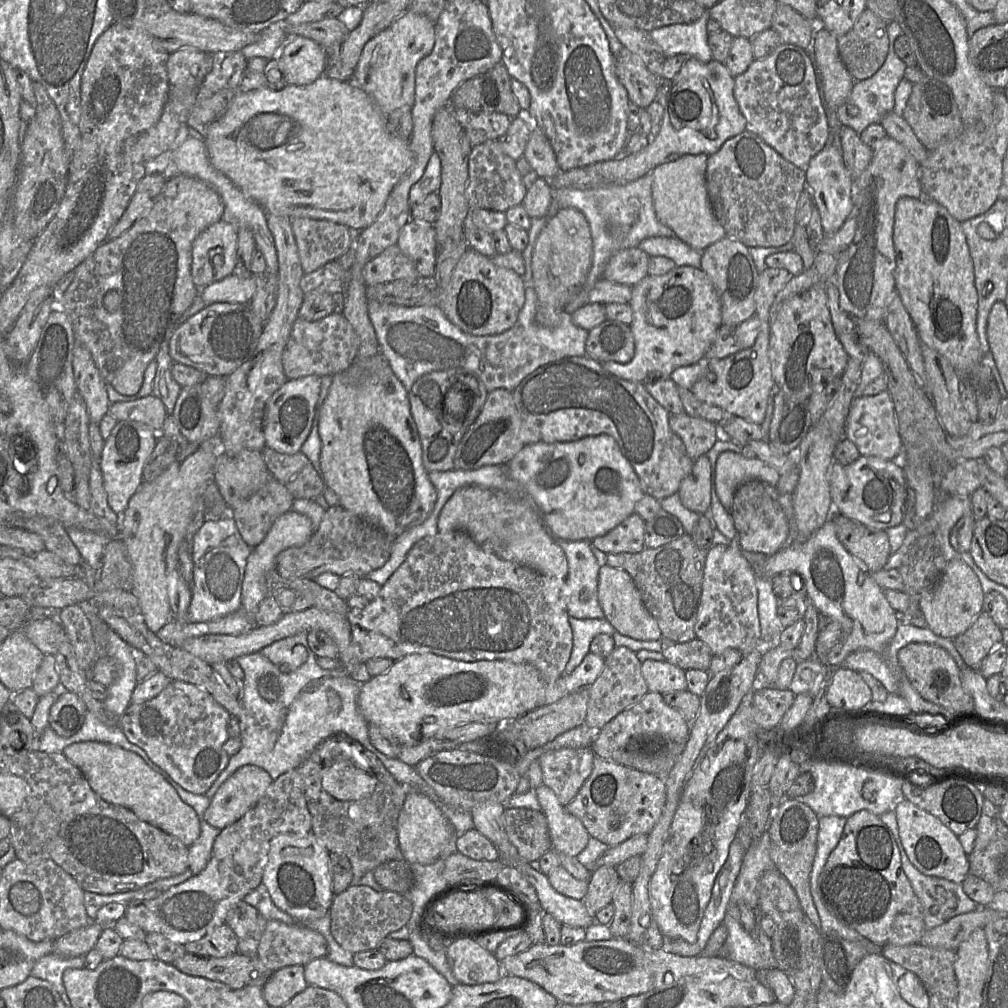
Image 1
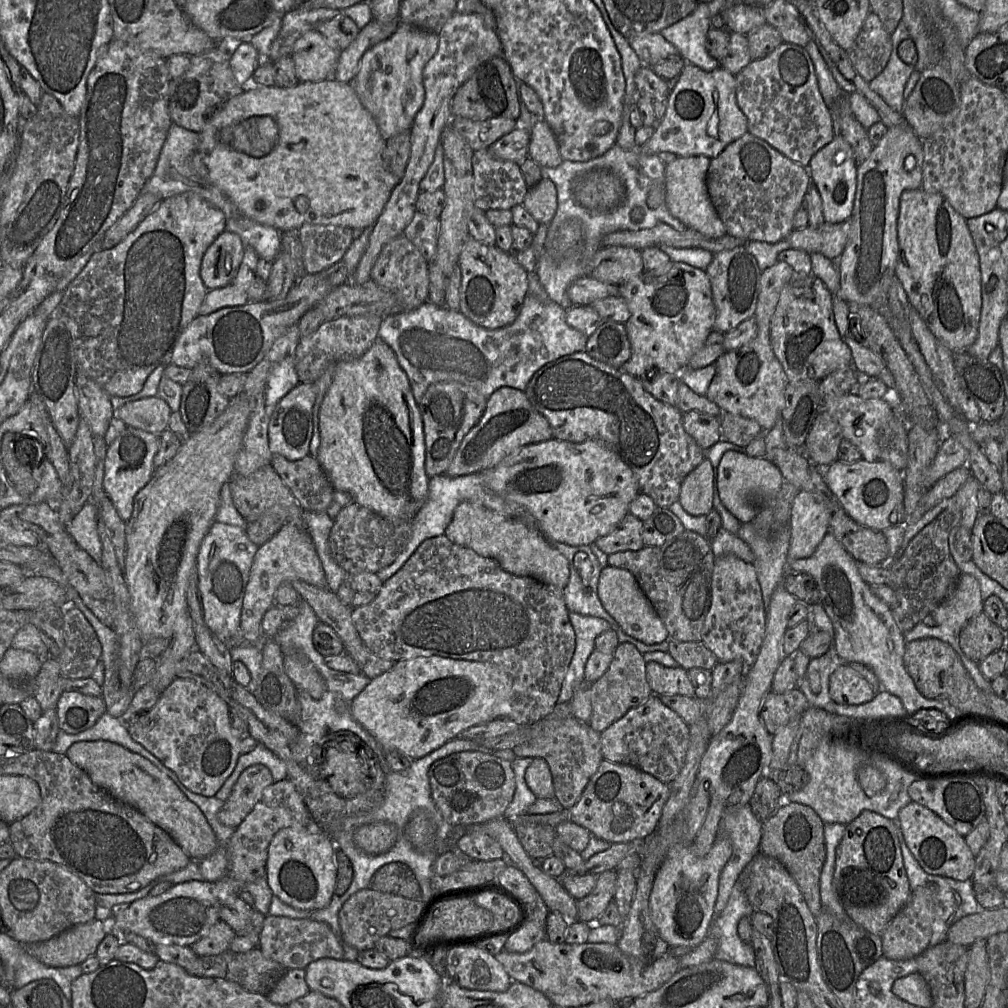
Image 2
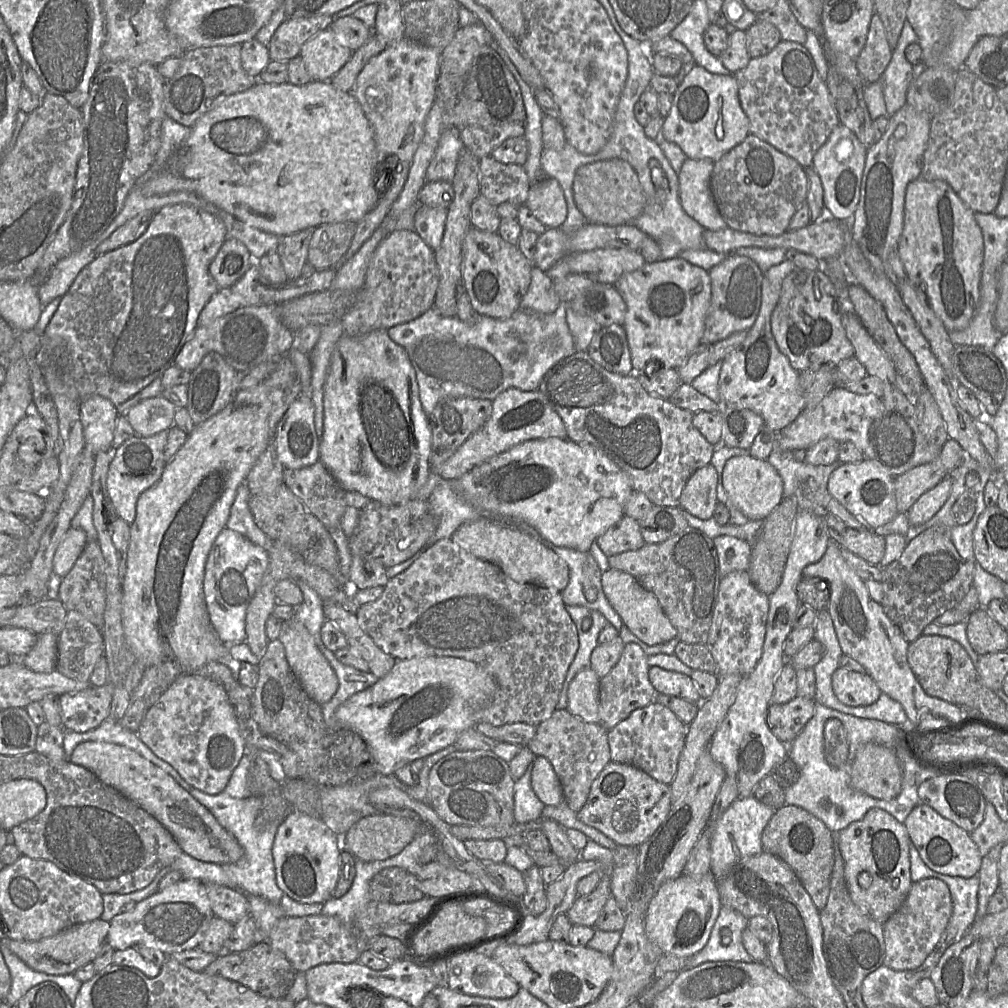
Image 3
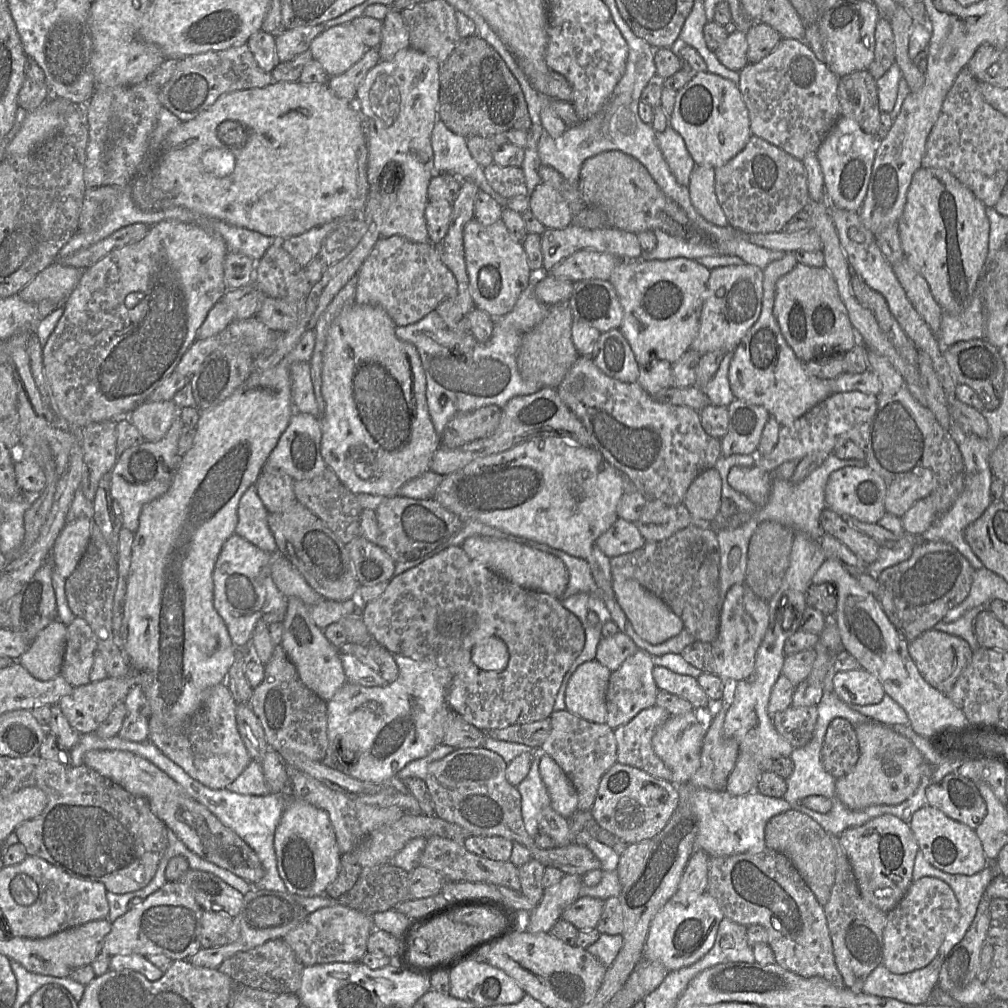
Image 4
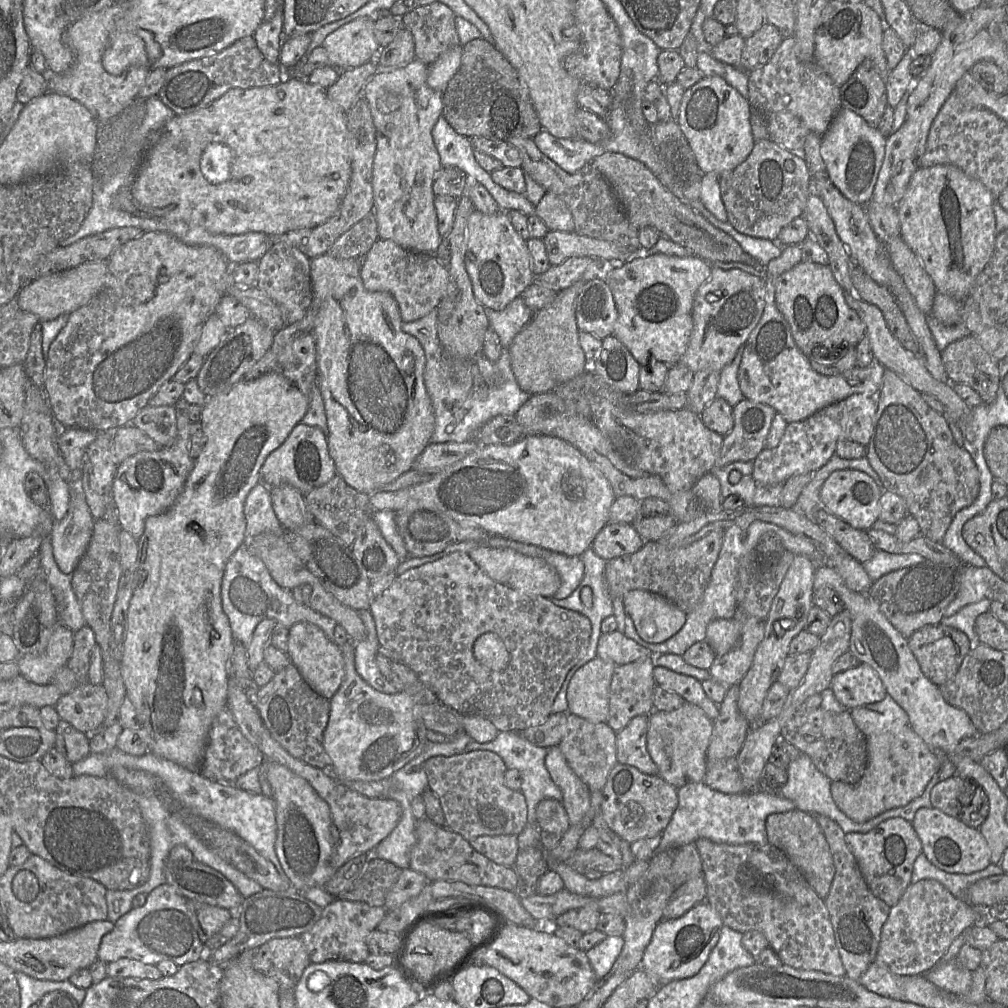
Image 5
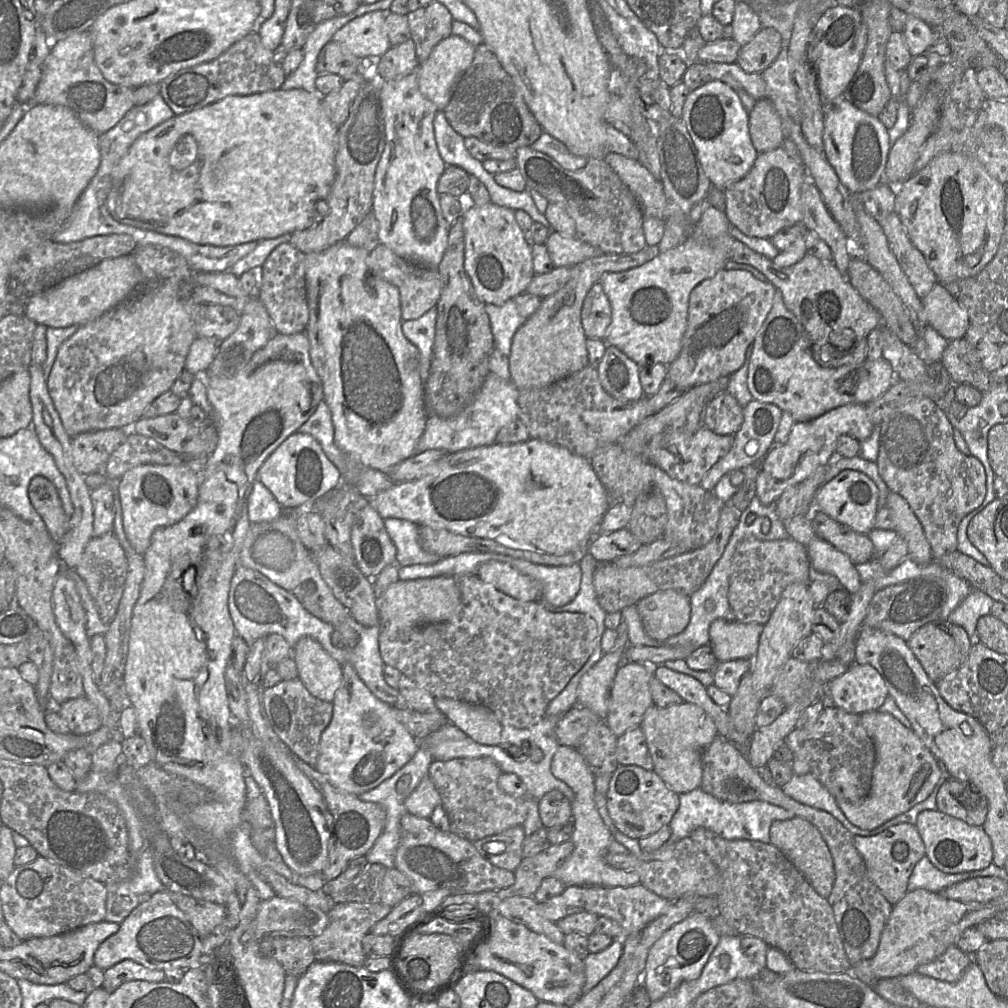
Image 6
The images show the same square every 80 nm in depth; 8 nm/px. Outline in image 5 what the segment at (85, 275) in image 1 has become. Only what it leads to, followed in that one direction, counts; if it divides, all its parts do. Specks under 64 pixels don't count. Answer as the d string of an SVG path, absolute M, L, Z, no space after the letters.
M147 232L131 240L118 249L106 260L107 277L102 289L84 306L68 315L67 323L51 343L46 358L45 392L48 405L60 428L91 430L96 432L114 432L116 429L131 424L133 418L149 405L153 395L185 364L193 353L200 331L207 319L225 295L230 285L230 264L214 247L189 245L167 232Z

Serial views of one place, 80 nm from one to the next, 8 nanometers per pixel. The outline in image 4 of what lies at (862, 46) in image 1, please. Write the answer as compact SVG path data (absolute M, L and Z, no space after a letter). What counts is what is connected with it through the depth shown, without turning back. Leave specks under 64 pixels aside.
M879 18L874 36L874 58L867 70L878 80L895 62L894 36L889 21Z

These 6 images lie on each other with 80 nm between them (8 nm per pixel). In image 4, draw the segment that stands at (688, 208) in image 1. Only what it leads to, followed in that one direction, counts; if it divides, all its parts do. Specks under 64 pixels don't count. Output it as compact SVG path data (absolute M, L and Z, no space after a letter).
M696 165L691 172L687 188L697 213L712 224L725 227L728 221L715 194L714 172L713 167Z

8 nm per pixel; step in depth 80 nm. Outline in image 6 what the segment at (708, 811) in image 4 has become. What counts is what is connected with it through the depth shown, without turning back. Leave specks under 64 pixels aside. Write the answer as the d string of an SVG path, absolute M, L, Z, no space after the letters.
M700 787L684 794L679 794L679 808L669 823L671 835L667 843L675 843L690 837L693 830L704 827L728 840L754 840L769 843L769 828L773 821L788 820L795 814L765 801L755 800L744 803L721 801L704 792Z

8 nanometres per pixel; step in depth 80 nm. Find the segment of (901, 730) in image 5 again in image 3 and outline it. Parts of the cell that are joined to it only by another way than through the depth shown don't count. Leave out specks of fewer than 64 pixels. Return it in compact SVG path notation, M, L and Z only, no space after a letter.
M873 742L861 746L851 765L850 782L873 798L895 798L901 789L901 769L893 750Z

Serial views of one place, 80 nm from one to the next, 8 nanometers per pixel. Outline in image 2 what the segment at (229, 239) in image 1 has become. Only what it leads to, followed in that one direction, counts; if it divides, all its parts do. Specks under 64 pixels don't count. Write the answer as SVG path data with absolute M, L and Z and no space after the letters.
M224 230L205 251L200 277L208 288L217 289L232 283L244 255L239 235Z

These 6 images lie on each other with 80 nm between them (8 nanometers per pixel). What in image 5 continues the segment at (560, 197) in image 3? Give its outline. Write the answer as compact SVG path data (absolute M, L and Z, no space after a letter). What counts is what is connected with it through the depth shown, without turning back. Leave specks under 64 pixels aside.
M546 192L535 206L535 215L538 216L549 230L572 232L574 220L572 214L559 197Z

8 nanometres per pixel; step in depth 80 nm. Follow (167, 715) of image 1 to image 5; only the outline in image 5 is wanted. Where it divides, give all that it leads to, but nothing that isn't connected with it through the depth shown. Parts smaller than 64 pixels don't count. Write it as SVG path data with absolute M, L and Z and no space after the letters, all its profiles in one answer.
M226 706L214 720L208 735L200 773L207 779L218 783L234 783L240 776L261 766L266 760L257 745L250 743L242 734L232 712Z

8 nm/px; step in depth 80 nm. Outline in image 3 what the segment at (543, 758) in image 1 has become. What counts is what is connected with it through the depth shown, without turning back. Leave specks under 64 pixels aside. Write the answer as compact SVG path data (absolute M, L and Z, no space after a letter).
M567 709L555 710L552 715L537 725L535 736L525 746L535 756L544 756L553 766L562 786L564 802L570 809L579 812L585 805L591 785L604 767L611 762L611 753L608 743L608 731L598 723L587 723L572 715Z

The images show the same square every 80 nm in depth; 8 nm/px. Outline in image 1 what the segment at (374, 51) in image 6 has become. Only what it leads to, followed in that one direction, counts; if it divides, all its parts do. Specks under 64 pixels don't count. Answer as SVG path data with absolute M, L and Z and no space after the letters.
M290 36L277 58L287 85L308 85L325 75L327 50L314 40Z

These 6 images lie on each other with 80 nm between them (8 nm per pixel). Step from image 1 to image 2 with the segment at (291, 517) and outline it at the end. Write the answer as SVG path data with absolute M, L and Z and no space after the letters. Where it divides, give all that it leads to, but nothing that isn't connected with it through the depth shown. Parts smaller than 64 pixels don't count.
M285 523L272 538L259 546L251 566L240 618L241 638L249 643L248 645L260 645L262 651L262 647L266 642L264 641L262 632L263 616L267 610L275 604L275 593L278 587L282 584L290 584L295 580L300 580L319 588L328 589L322 563L309 533L293 524Z

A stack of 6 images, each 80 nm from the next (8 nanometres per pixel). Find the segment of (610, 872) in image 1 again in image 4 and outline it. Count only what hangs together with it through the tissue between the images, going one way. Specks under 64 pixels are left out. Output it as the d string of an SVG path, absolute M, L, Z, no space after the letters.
M580 896L561 915L563 920L573 924L578 930L596 928L603 911L604 901L589 896Z

